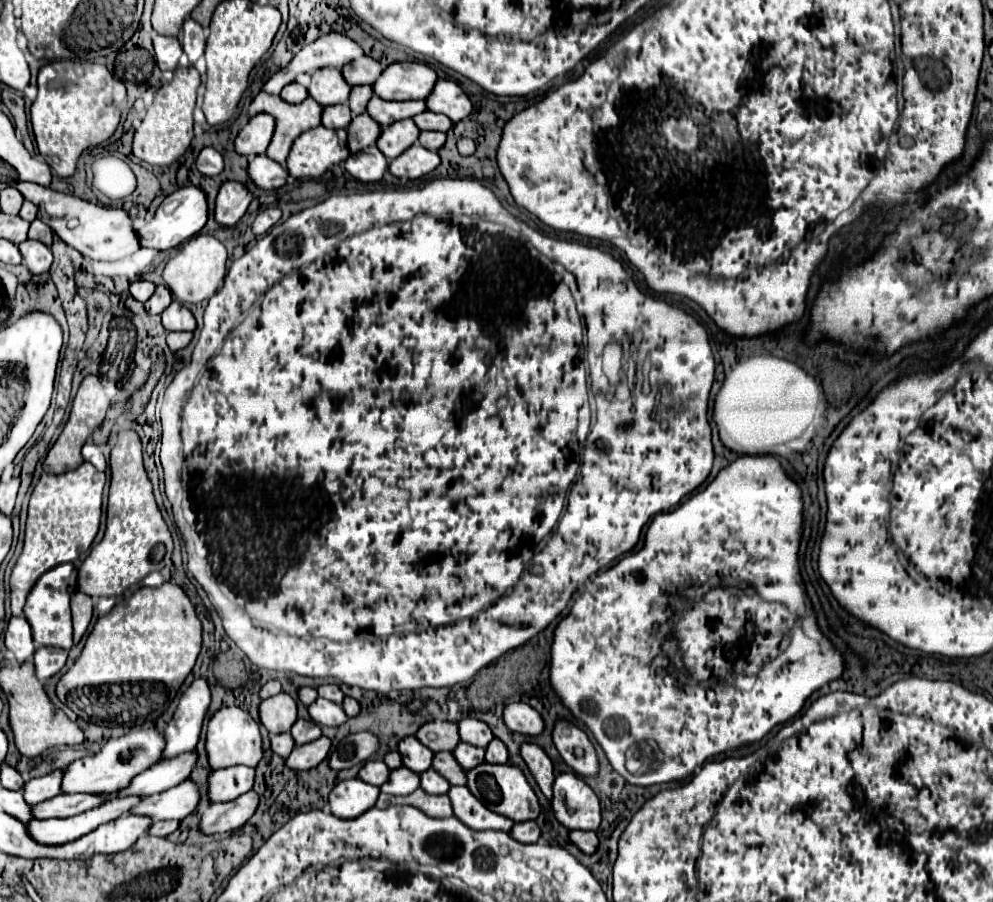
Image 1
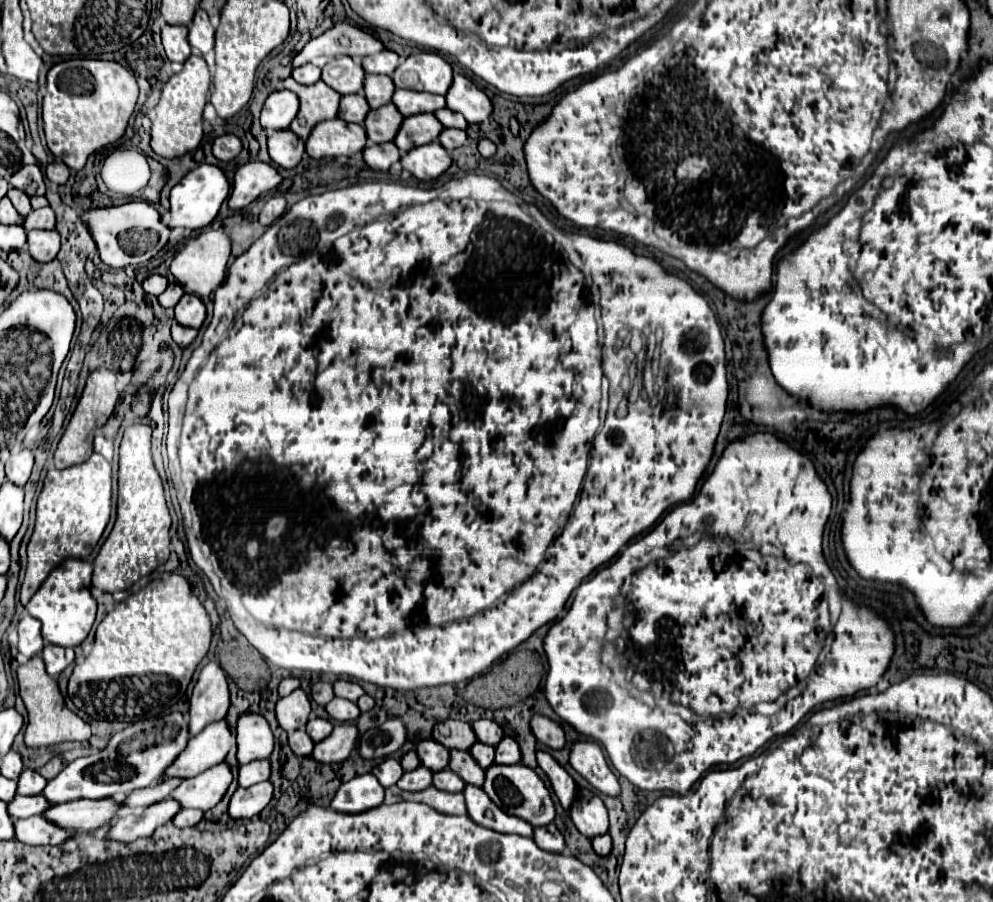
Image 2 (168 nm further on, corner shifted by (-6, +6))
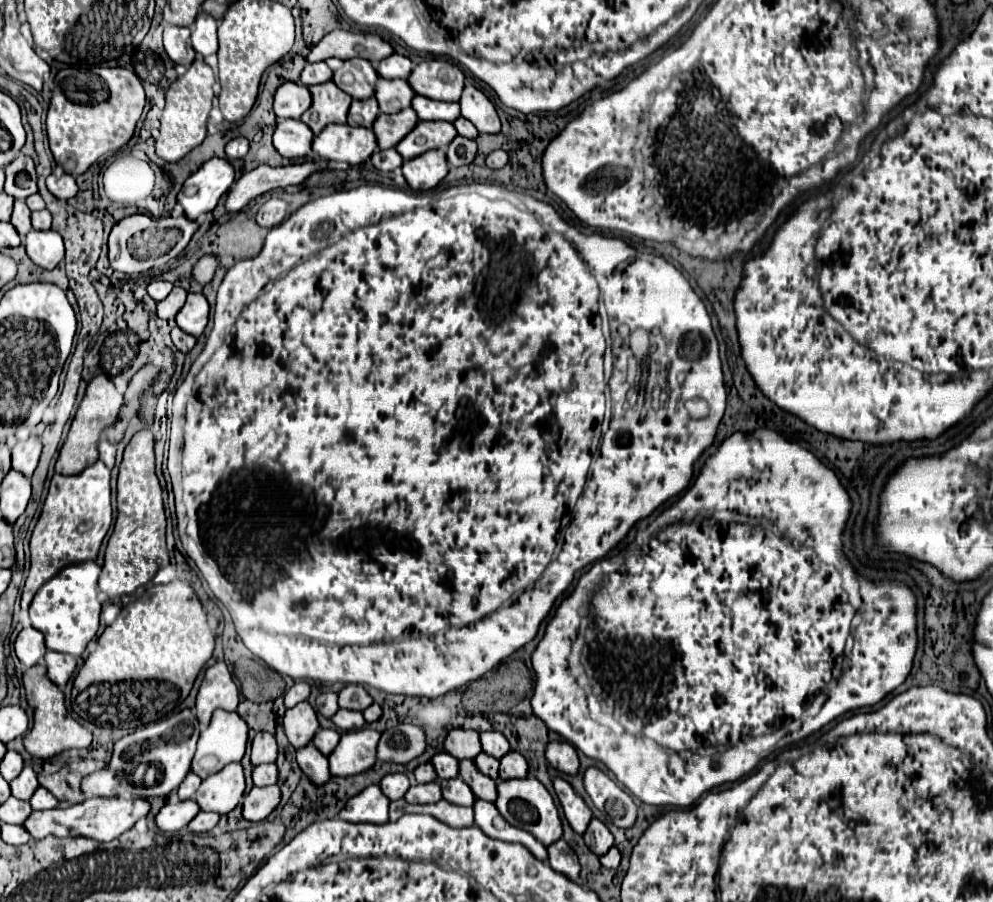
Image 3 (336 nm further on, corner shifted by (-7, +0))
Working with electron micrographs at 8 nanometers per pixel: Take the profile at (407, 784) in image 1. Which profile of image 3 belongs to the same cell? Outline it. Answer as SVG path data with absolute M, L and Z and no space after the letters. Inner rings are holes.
M437 781L427 785L413 785L405 793L407 803L437 803L441 801L441 787Z

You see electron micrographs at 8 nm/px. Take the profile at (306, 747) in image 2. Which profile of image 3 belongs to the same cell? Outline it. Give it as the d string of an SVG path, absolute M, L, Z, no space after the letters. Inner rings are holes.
M313 743L297 751L297 763L313 785L325 785L333 777L329 771L327 757Z

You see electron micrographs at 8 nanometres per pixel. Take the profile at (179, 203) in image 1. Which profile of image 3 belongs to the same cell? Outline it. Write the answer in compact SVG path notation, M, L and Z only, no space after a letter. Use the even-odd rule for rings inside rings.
M213 157L185 181L183 189L177 195L177 203L183 205L189 219L197 219L199 215L213 211L221 195L225 195L233 183L233 165L227 159Z

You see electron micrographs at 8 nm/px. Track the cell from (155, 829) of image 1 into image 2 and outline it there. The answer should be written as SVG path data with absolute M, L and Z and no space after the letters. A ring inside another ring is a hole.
M182 809L182 811L176 813L176 817L172 819L172 823L176 827L192 827L192 825L196 825L202 819L202 815L204 813L198 811L198 809Z

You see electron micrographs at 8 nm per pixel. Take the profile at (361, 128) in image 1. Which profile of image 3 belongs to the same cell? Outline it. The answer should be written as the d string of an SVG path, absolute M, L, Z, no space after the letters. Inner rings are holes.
M411 107L399 111L395 115L381 113L373 123L373 131L377 135L379 147L381 149L395 147L417 125L417 121L419 121L419 117L415 115L415 111Z

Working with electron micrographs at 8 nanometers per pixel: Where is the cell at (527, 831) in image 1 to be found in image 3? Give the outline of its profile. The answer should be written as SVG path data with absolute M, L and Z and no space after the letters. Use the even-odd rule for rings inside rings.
M555 841L549 849L549 865L559 871L561 875L567 875L567 879L571 881L577 881L579 879L579 861L577 861L577 853L563 841Z

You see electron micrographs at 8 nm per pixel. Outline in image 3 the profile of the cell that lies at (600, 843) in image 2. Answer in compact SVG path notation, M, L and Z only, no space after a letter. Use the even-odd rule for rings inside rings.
M611 847L609 853L601 857L601 865L607 867L607 869L617 869L619 863L621 863L621 855L619 855L619 851L615 847Z

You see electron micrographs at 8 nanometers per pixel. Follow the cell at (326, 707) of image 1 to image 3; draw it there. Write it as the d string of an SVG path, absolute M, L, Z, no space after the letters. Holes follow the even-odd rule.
M339 709L333 719L331 719L337 729L341 731L355 731L355 729L361 729L365 727L365 719L363 719L363 713L361 711L349 711L349 709Z

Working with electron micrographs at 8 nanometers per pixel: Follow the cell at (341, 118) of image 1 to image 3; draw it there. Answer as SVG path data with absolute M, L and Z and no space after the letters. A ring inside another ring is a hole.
M375 97L365 99L365 101L353 101L347 123L357 125L357 127L371 127L373 121L377 119L377 115L379 115L379 105L377 105Z

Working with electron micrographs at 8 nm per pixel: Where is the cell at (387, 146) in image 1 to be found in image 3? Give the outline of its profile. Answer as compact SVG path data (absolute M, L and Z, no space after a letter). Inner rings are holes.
M419 121L417 127L395 145L395 149L407 161L425 151L447 147L455 135L457 131L449 121Z

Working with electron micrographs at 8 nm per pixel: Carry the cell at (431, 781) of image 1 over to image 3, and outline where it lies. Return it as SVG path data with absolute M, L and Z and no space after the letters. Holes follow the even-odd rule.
M447 779L447 781L439 781L441 789L443 789L443 799L453 803L453 805L465 805L465 807L473 807L475 803L475 795L469 789L469 785L461 779Z

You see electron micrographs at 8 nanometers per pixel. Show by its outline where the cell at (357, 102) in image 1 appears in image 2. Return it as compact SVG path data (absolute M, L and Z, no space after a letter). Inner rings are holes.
M364 75L364 97L370 109L386 105L394 93L394 83L388 75Z

